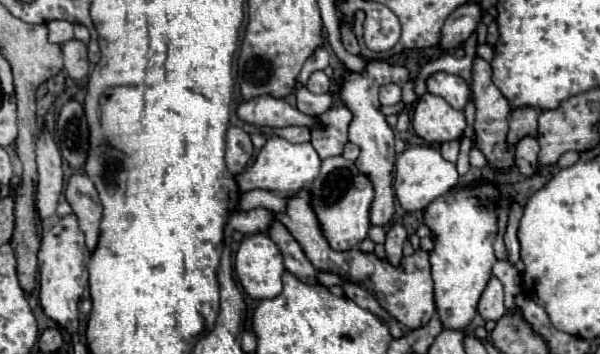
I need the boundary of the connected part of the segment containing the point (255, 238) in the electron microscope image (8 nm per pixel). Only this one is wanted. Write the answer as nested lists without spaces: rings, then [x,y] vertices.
[[[268,234],[246,236],[236,252],[234,266],[250,298],[276,298],[282,292],[284,262]]]

